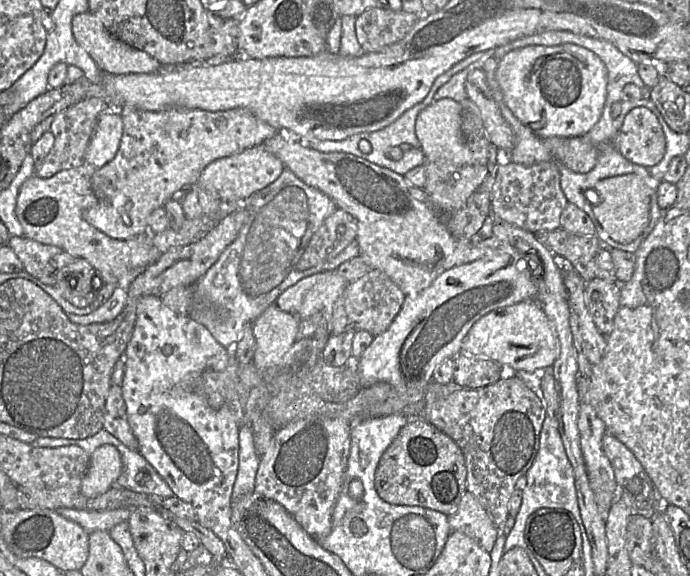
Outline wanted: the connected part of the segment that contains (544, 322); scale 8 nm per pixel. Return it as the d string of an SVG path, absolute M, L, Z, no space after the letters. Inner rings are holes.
M529 299L525 301L521 301L519 303L510 305L508 307L499 308L497 310L491 311L488 314L481 317L470 329L468 332L466 338L464 339L462 346L461 346L461 353L460 354L468 354L471 356L476 357L485 357L489 358L499 365L501 365L503 368L505 368L509 373L535 373L539 374L541 371L543 371L546 368L552 368L554 362L558 358L558 355L560 353L560 343L557 335L552 330L549 320L547 316L545 315L544 311L542 310L541 306L539 305L538 301L536 299Z

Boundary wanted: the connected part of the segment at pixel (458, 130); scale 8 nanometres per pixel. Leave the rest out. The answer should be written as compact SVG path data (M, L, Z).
M451 98L433 101L417 117L415 133L426 160L448 160L457 165L469 161L471 155L462 133L462 107Z

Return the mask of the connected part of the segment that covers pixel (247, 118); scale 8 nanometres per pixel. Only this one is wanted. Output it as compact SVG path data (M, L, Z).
M128 107L118 110L123 121L119 150L113 160L96 169L90 178L97 204L82 214L89 224L117 240L130 239L148 232L148 218L151 213L163 207L168 200L178 198L189 186L196 184L202 171L213 161L261 145L279 133L278 129L244 108L217 112L177 107L161 111L144 111Z

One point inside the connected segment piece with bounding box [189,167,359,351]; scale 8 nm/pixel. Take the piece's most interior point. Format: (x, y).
(260, 264)

